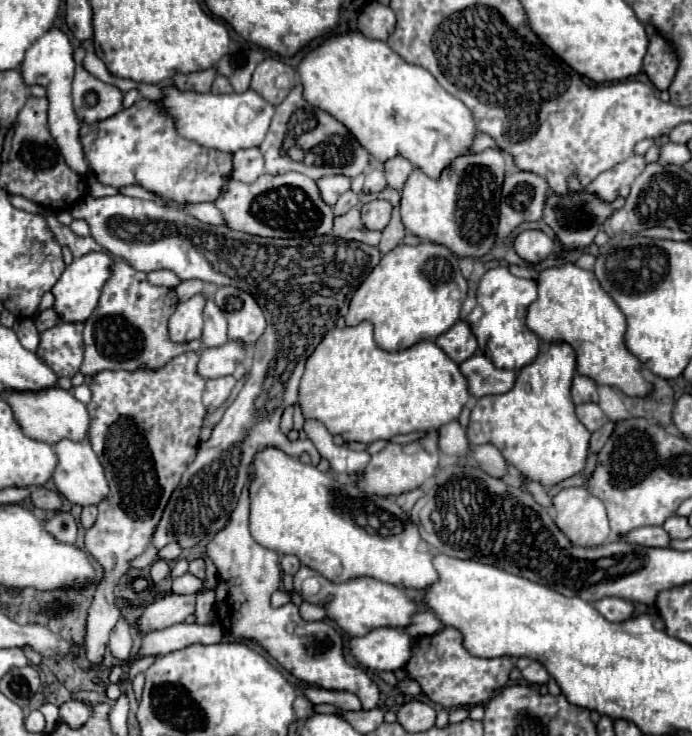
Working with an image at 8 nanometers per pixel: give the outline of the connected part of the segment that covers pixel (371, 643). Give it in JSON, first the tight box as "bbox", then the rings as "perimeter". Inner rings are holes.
{"bbox":[351,628,413,672],"perimeter":[[[375,628],[367,636],[351,640],[353,656],[375,672],[405,668],[413,654],[413,638],[399,628]]]}

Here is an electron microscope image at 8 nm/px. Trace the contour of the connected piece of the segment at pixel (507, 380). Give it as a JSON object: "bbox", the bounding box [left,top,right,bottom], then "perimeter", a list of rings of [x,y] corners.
{"bbox":[459,352,517,398],"perimeter":[[[481,352],[473,354],[467,362],[461,362],[459,368],[467,376],[469,392],[475,398],[507,392],[509,388],[513,388],[515,378],[517,378],[515,370],[495,368],[495,364]]]}

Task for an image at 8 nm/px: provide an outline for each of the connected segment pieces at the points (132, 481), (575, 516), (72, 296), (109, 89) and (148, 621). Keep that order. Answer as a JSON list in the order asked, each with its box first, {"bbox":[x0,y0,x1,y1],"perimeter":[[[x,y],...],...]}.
[{"bbox":[85,352,205,668],"perimeter":[[[183,352],[181,356],[173,358],[167,366],[159,370],[103,370],[93,376],[91,392],[93,400],[89,402],[87,410],[91,414],[91,428],[89,428],[89,442],[99,458],[99,462],[105,468],[105,476],[111,486],[111,494],[107,500],[103,500],[99,508],[97,522],[85,532],[85,548],[87,554],[97,560],[97,564],[103,568],[103,578],[99,580],[93,596],[93,604],[87,612],[87,626],[85,626],[85,652],[93,668],[103,668],[103,656],[107,648],[109,634],[121,614],[115,602],[113,588],[125,576],[125,572],[131,568],[131,560],[143,554],[143,550],[149,546],[151,534],[161,520],[161,514],[169,502],[171,492],[177,488],[181,474],[185,468],[195,460],[197,448],[199,448],[199,432],[205,418],[205,406],[201,402],[205,380],[201,380],[195,374],[199,356],[195,352]]]},{"bbox":[551,488,609,546],"perimeter":[[[563,488],[551,498],[555,524],[577,546],[601,546],[609,538],[605,504],[587,488]]]},{"bbox":[53,252,113,322],"perimeter":[[[89,252],[81,258],[75,258],[65,272],[61,274],[61,278],[57,280],[57,284],[53,286],[53,296],[55,296],[55,312],[61,316],[63,322],[85,322],[93,308],[97,306],[101,288],[105,284],[105,280],[109,278],[109,266],[113,264],[113,256],[107,252]]]},{"bbox":[73,62,123,124],"perimeter":[[[79,62],[73,78],[73,108],[83,124],[95,124],[123,108],[123,92],[85,72]]]},{"bbox":[137,594,195,632],"perimeter":[[[169,594],[147,606],[137,628],[141,632],[169,628],[173,624],[181,624],[193,612],[195,612],[195,594],[187,594],[187,596]]]}]

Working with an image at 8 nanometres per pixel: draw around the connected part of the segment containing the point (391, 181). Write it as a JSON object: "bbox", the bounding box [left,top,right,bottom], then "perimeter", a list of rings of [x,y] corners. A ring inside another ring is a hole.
{"bbox":[385,156,413,190],"perimeter":[[[401,156],[391,158],[391,160],[385,162],[387,184],[395,190],[401,190],[405,186],[405,180],[409,178],[409,172],[413,172],[413,164],[409,160],[403,160]]]}

